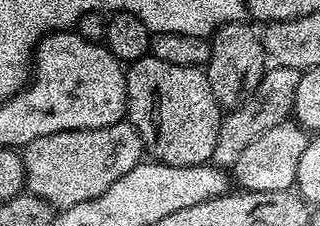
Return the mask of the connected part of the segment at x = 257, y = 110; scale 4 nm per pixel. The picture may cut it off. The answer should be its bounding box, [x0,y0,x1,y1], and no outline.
[212,65,302,169]

